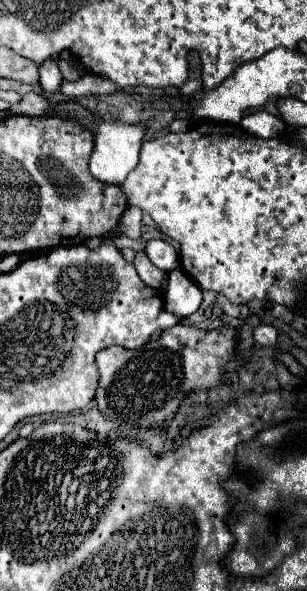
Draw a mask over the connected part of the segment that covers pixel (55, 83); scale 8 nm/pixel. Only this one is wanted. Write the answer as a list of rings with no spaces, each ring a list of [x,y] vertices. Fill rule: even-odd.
[[[47,59],[41,67],[39,67],[39,73],[41,73],[41,79],[39,79],[39,85],[45,93],[57,93],[61,89],[61,83],[63,83],[63,77],[61,77],[61,71],[57,69],[57,65]]]

